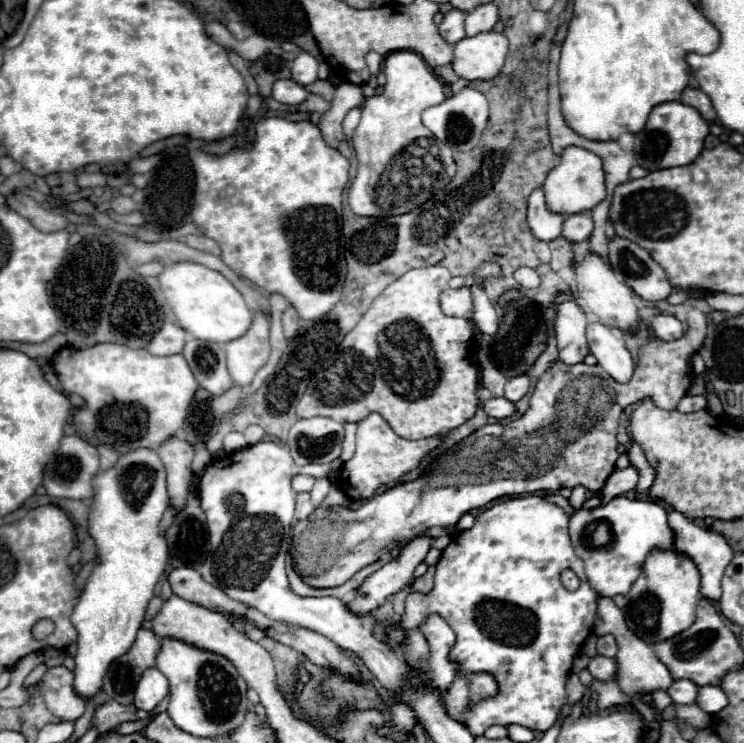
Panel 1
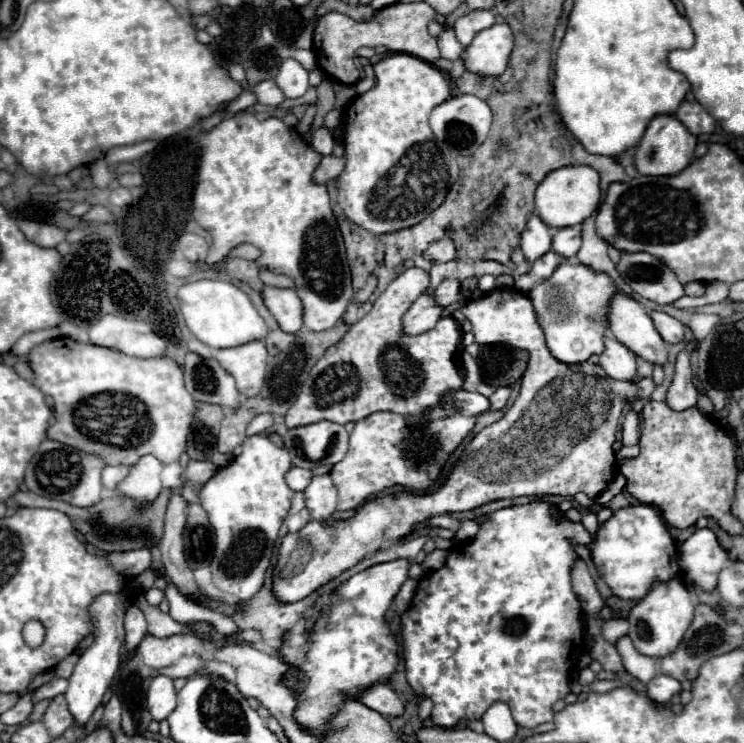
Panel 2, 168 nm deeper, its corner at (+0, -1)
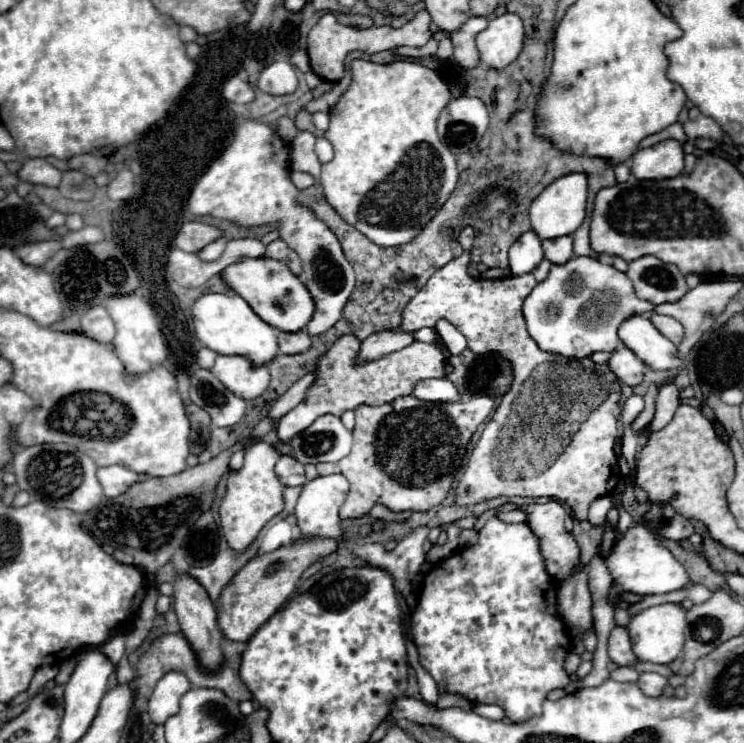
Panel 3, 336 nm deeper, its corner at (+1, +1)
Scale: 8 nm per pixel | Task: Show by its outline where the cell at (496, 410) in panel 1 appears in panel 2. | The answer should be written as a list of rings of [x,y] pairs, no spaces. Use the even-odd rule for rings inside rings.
[[[457,390],[457,392],[447,394],[445,402],[455,404],[467,416],[477,416],[477,414],[483,414],[483,412],[491,410],[491,402],[489,402],[487,396],[475,394],[475,392],[467,392],[467,390]]]

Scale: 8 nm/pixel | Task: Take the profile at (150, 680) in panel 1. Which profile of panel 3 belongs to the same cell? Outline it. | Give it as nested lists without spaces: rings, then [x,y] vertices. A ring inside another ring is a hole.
[[[168,672],[164,674],[152,696],[150,696],[150,702],[148,702],[148,712],[150,712],[150,720],[154,724],[164,724],[170,716],[178,714],[178,704],[180,704],[180,698],[192,688],[190,680],[182,674],[182,672]]]

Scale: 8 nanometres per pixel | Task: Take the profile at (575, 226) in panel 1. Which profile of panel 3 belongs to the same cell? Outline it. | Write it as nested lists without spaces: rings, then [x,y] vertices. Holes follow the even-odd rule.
[[[562,236],[554,240],[544,240],[542,250],[546,260],[550,260],[552,264],[566,264],[572,258],[572,238]]]

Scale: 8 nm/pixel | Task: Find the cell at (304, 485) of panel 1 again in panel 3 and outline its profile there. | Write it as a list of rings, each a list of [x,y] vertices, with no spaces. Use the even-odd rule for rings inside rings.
[[[282,456],[274,468],[278,480],[284,486],[304,486],[306,478],[304,478],[304,466],[298,464],[292,456]]]

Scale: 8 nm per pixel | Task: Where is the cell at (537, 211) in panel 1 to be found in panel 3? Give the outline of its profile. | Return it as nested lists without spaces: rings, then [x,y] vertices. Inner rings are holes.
[[[530,230],[526,234],[522,234],[508,252],[510,258],[510,270],[514,276],[518,274],[528,274],[532,272],[542,260],[544,260],[544,252],[542,252],[542,240]]]

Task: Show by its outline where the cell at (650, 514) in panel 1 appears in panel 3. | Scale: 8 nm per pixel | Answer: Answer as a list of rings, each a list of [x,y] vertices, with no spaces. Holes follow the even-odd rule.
[[[632,524],[626,534],[616,542],[610,556],[606,558],[606,566],[612,574],[612,580],[622,586],[624,592],[636,594],[666,594],[674,590],[682,590],[690,584],[690,578],[684,566],[656,540],[656,536],[644,524]]]

